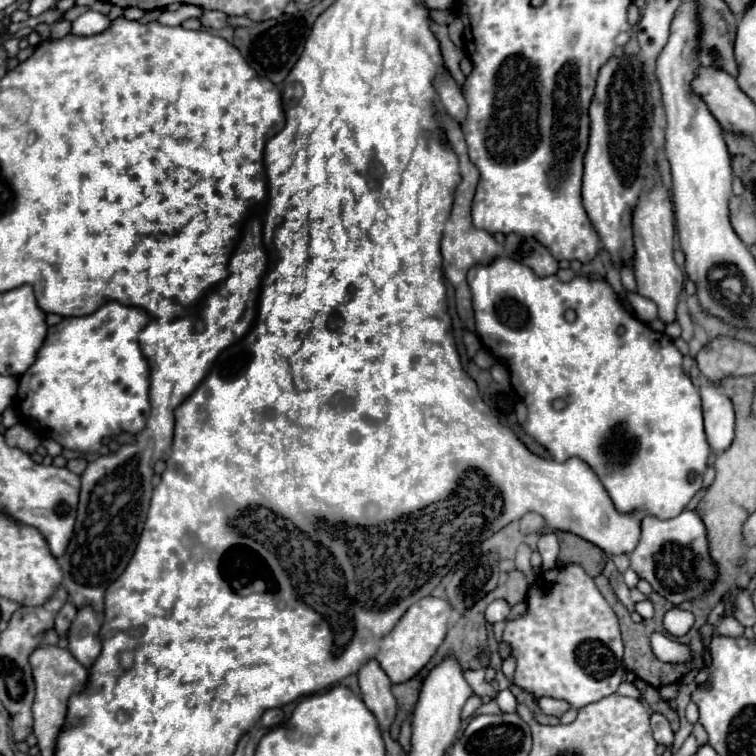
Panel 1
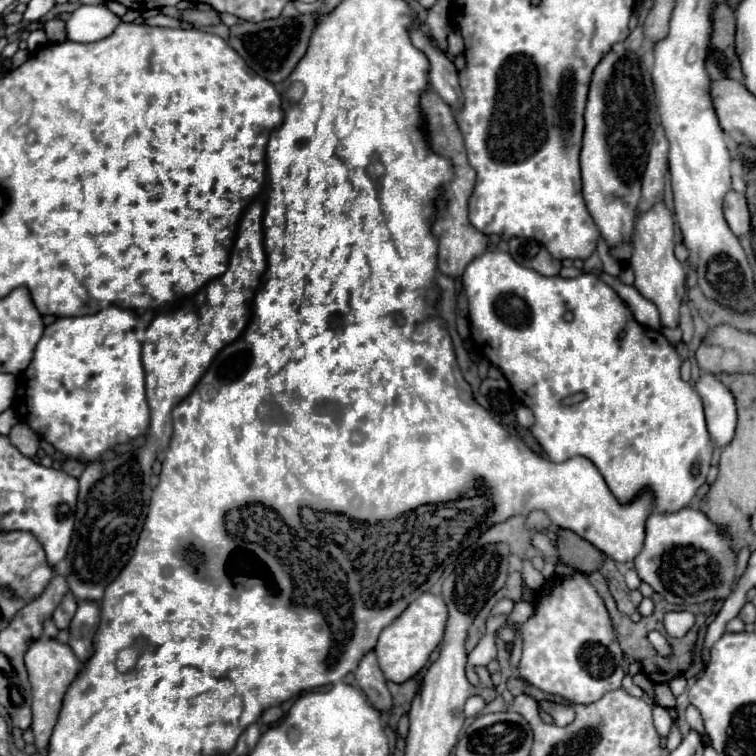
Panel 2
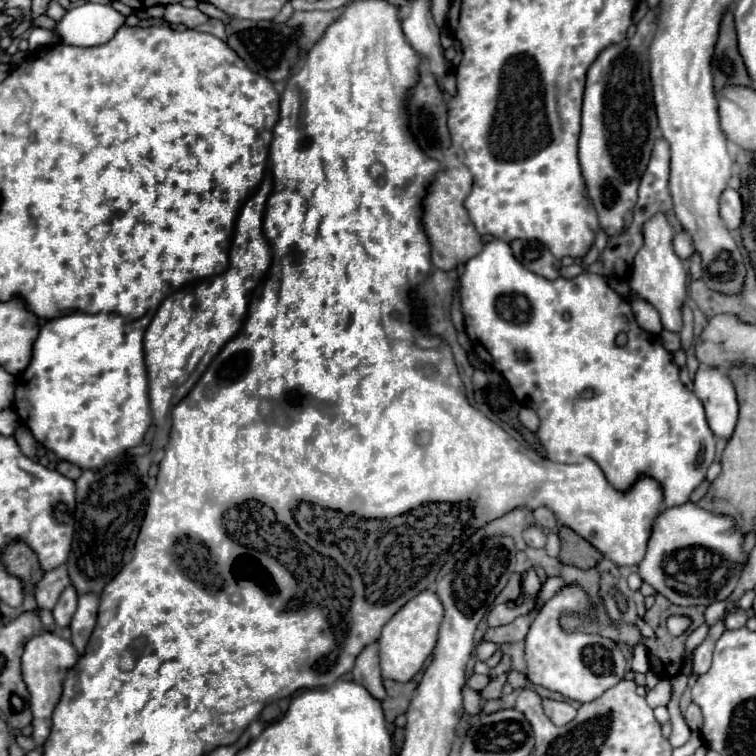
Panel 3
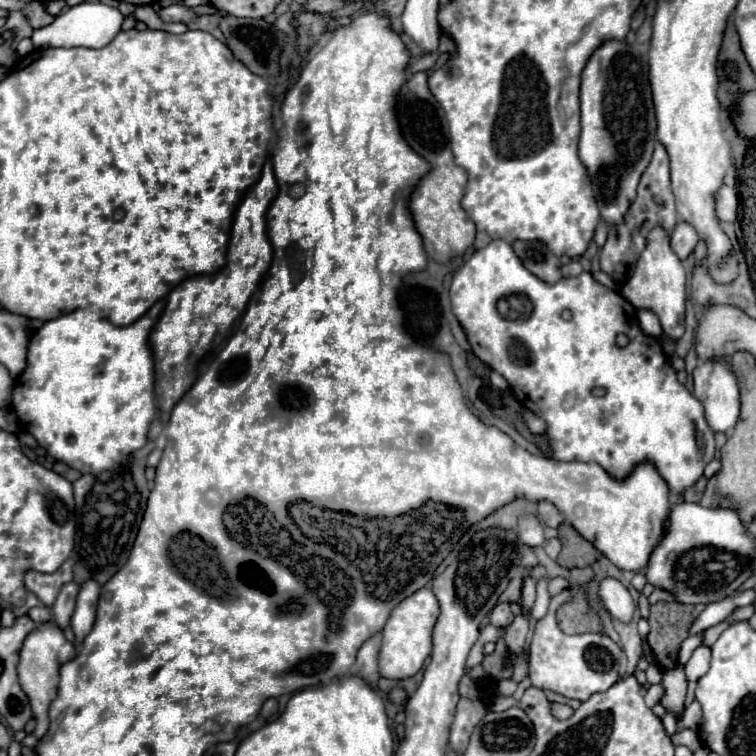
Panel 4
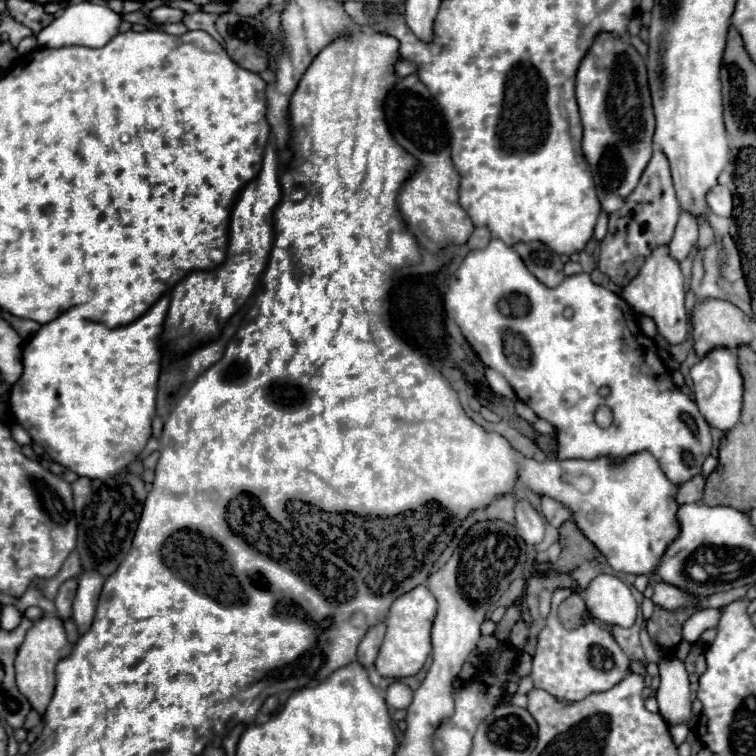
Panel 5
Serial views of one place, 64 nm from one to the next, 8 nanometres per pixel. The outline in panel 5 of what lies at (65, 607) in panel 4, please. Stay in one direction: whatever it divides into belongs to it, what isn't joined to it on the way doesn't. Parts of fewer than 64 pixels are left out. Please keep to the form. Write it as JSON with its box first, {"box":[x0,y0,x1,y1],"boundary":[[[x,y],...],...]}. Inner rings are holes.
{"box":[54,578,78,620],"boundary":[[[70,578],[70,580],[66,580],[66,582],[60,586],[60,590],[58,590],[58,594],[56,594],[56,600],[54,600],[54,602],[56,602],[56,608],[58,608],[58,616],[60,616],[62,620],[66,620],[66,618],[72,616],[72,600],[74,600],[76,588],[78,588],[76,578]]]}

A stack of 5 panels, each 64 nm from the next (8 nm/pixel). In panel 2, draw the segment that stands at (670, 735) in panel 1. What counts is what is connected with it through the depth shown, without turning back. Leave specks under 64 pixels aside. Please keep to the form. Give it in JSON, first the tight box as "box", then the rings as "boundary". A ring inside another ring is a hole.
{"box":[654,706,672,738],"boundary":[[[654,706],[654,726],[656,726],[656,730],[658,730],[658,734],[660,734],[662,738],[668,736],[670,726],[672,726],[672,718],[670,718],[670,714],[668,714],[666,708]]]}

